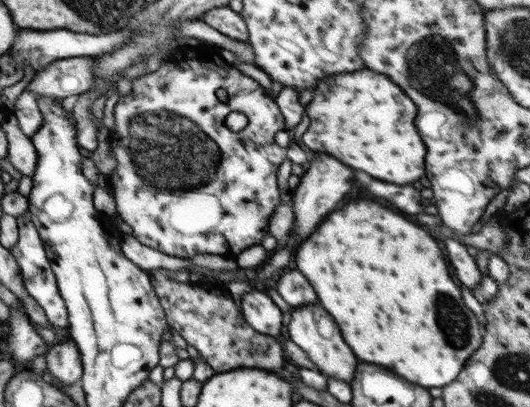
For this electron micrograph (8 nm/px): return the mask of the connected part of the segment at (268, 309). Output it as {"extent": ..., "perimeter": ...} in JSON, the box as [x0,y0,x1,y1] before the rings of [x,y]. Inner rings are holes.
{"extent":[241,289,283,337],"perimeter":[[[252,289],[241,296],[242,315],[251,328],[276,337],[283,328],[283,312],[267,292]]]}

